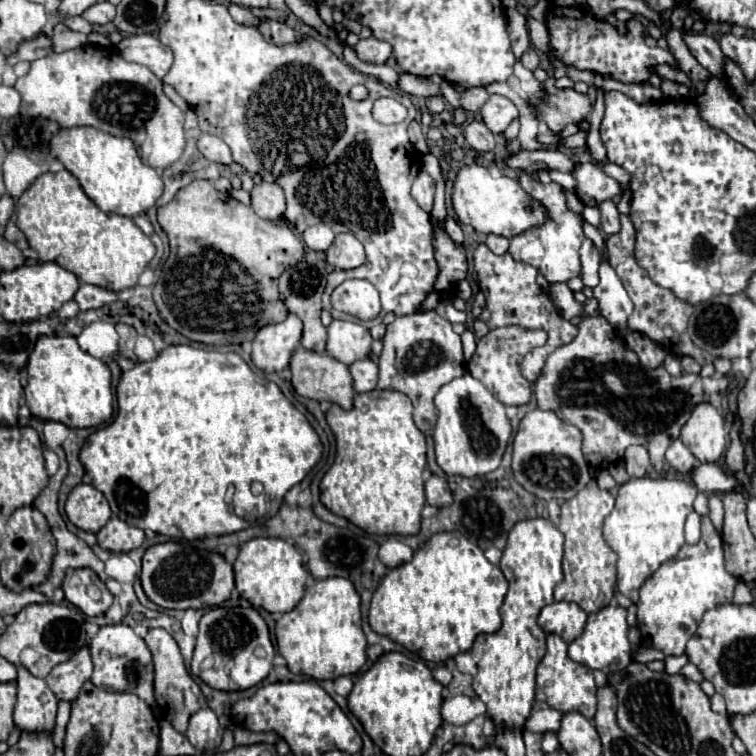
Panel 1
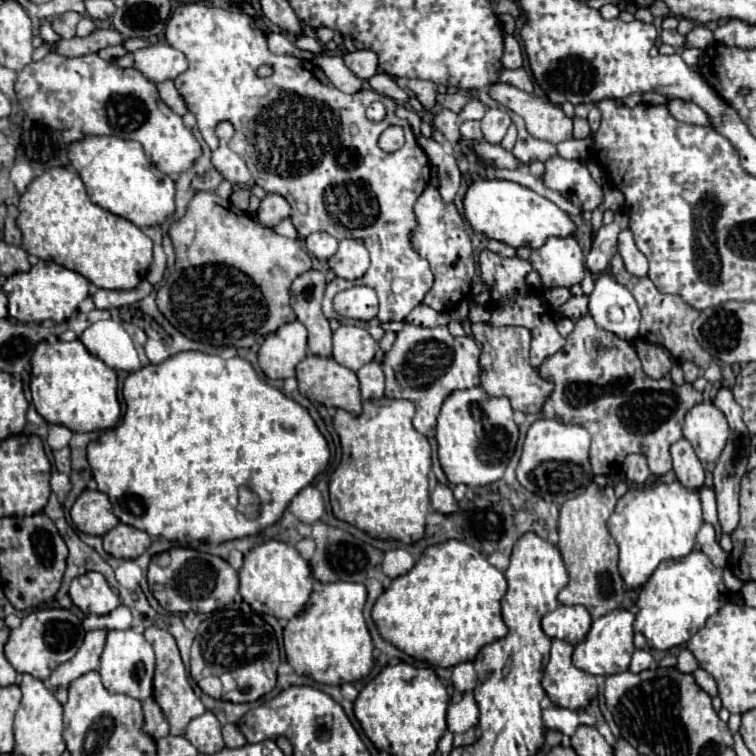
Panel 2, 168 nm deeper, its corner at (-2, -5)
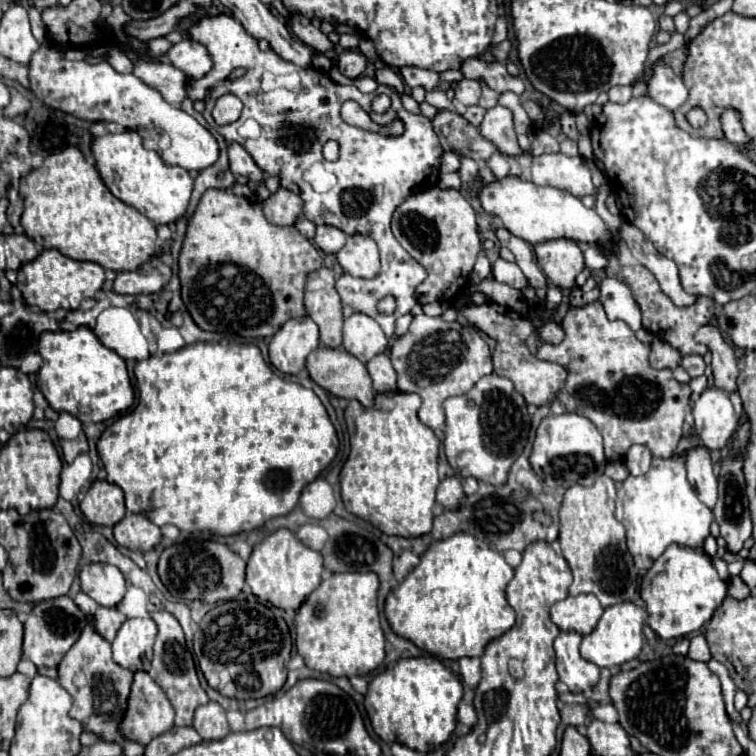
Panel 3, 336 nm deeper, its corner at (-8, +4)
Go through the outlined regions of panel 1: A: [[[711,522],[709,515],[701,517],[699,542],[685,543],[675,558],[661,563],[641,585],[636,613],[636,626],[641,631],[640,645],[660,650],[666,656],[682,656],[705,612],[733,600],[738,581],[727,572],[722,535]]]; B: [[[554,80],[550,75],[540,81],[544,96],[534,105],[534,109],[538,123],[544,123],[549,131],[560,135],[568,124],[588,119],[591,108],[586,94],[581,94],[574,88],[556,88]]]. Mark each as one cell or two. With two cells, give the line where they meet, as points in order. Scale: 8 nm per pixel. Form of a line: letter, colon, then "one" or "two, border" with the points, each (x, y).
A: one
B: one

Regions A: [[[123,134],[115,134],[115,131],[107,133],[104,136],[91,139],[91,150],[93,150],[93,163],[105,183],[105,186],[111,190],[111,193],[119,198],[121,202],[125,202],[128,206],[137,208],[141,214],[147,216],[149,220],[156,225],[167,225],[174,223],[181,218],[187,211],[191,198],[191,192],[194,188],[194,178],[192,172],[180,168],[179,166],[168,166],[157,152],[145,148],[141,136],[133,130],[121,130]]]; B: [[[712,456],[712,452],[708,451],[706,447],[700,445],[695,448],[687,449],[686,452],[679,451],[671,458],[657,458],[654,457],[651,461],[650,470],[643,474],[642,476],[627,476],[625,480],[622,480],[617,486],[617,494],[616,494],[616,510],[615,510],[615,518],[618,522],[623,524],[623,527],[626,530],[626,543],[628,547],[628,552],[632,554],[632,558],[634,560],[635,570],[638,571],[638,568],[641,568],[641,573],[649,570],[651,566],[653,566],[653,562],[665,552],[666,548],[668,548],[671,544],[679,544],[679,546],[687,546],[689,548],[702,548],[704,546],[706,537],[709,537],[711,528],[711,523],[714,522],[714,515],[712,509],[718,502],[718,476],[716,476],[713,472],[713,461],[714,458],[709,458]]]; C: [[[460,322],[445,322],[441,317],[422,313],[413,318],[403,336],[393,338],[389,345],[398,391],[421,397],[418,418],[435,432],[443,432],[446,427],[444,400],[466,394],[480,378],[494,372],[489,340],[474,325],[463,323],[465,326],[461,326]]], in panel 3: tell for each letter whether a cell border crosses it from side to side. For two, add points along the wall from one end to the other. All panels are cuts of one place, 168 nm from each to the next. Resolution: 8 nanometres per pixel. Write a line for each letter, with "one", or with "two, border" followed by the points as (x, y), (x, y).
A: one
B: two, border (685, 452), (685, 469), (688, 482), (695, 490), (697, 496), (711, 509)
C: one

